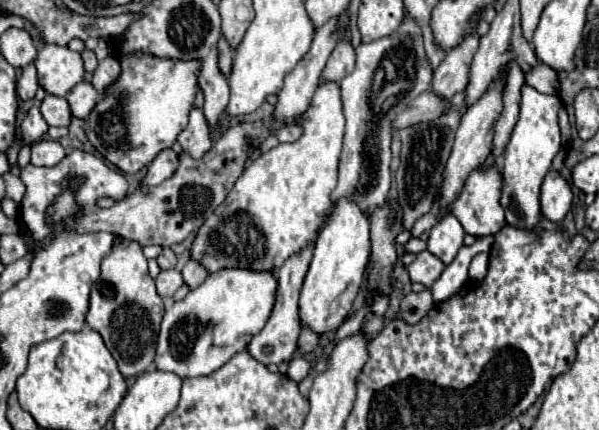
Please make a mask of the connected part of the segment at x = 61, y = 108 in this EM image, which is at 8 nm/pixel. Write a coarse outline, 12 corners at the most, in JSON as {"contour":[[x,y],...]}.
{"contour":[[47,96],[41,114],[49,126],[69,126],[71,108],[65,98]]}

